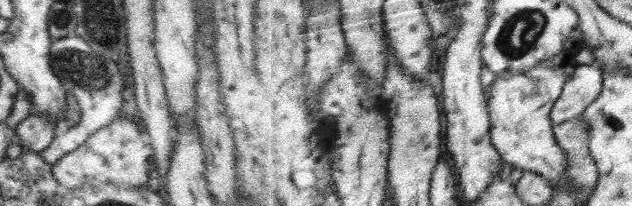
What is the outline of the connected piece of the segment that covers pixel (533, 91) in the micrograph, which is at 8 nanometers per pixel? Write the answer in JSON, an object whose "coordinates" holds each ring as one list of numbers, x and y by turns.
{"coordinates":[[568,49,519,76,498,78,487,90,491,110,492,144,502,154,503,160,522,170,544,174,560,186,577,187,567,177,567,150,556,138,552,112,555,103,564,93,565,85,581,66,579,49]]}

